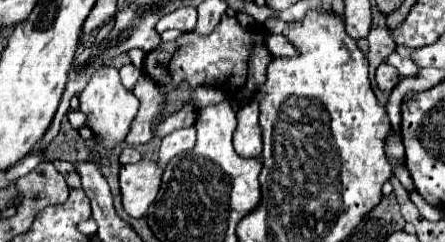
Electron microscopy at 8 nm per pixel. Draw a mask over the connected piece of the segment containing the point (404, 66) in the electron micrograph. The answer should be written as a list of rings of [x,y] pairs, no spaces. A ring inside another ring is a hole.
[[[393,52],[393,54],[387,58],[387,62],[389,62],[391,66],[395,66],[401,76],[411,78],[411,76],[417,76],[417,74],[419,74],[419,68],[413,64],[413,60],[407,58],[407,56],[399,56],[397,52]]]

